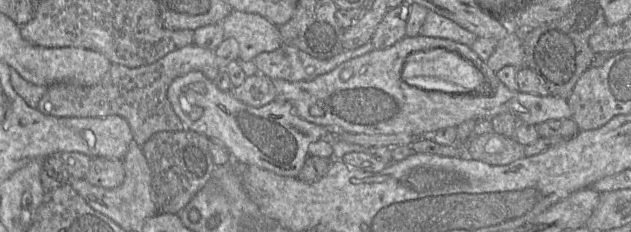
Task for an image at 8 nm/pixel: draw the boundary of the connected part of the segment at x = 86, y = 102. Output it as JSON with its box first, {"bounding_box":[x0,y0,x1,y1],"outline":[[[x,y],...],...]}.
{"bounding_box":[37,44,219,147],"outline":[[[192,44],[170,52],[150,65],[129,68],[112,64],[103,79],[94,86],[61,82],[48,87],[37,109],[43,114],[56,117],[87,118],[119,115],[128,122],[133,142],[141,147],[155,133],[185,129],[168,100],[167,91],[176,78],[191,71],[200,71],[214,81],[219,73],[216,52]]]}

